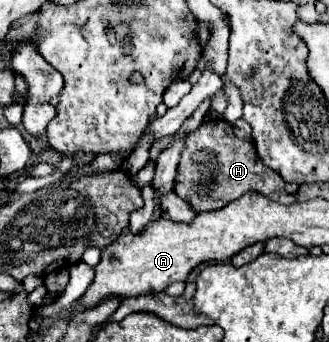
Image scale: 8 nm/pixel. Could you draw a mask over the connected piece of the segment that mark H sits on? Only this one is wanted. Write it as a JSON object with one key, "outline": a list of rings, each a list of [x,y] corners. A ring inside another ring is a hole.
{"outline":[[[226,120],[204,122],[198,130],[188,134],[188,140],[186,140],[186,146],[184,146],[182,158],[180,158],[180,178],[176,178],[176,186],[174,186],[174,192],[182,200],[186,200],[196,212],[220,210],[228,202],[244,196],[250,190],[260,192],[266,198],[270,198],[274,202],[282,202],[282,204],[290,204],[296,200],[292,194],[286,194],[282,176],[278,176],[274,170],[266,168],[258,160],[254,146],[250,142],[246,142],[246,148],[244,148],[244,142],[234,136],[232,124],[228,124]],[[208,146],[214,150],[214,154],[218,158],[218,172],[214,172],[214,180],[212,180],[212,176],[202,176],[202,172],[198,172],[198,168],[194,168],[194,162],[190,160],[192,152],[196,152],[198,148],[208,148]]]}

